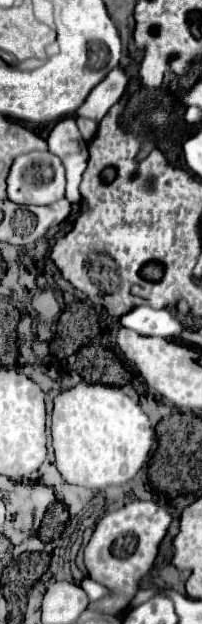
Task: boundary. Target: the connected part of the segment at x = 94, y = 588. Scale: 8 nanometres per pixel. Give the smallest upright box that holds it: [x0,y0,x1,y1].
[80,577,106,601]

